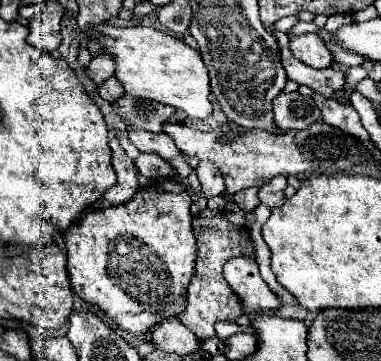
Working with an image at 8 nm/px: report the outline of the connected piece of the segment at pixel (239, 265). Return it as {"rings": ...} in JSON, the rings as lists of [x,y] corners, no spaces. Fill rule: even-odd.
{"rings":[[[233,258],[225,264],[223,276],[243,300],[243,312],[255,314],[259,308],[277,308],[281,300],[263,282],[257,262],[251,258]]]}

